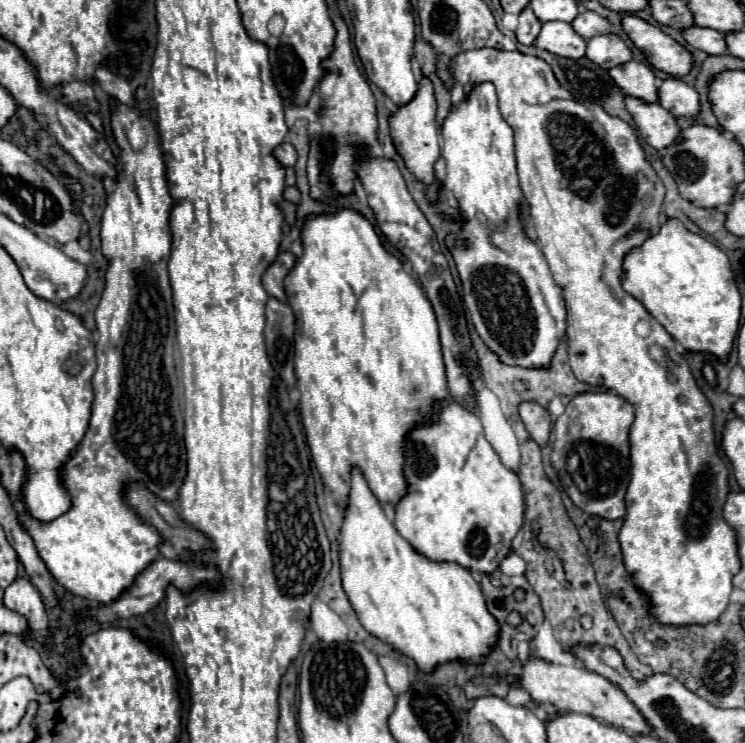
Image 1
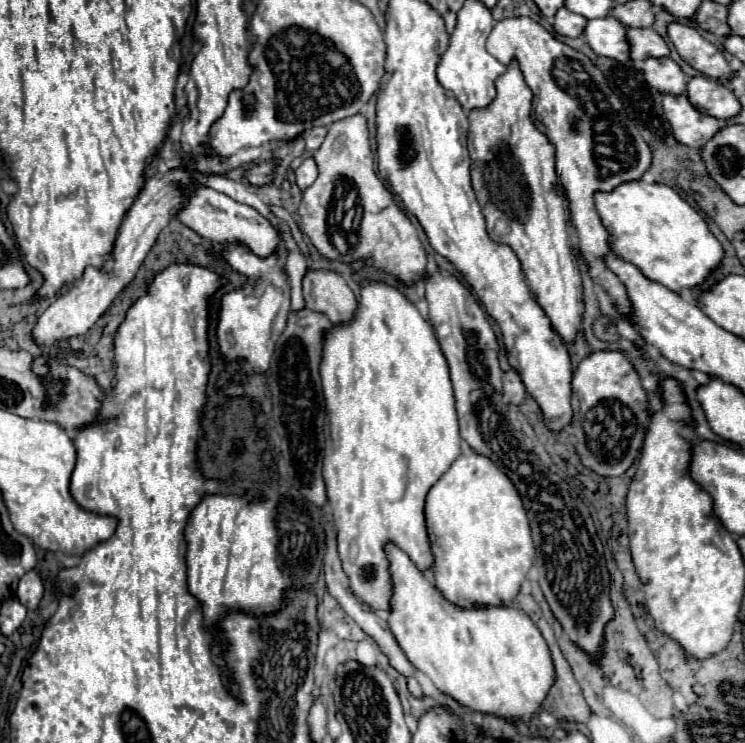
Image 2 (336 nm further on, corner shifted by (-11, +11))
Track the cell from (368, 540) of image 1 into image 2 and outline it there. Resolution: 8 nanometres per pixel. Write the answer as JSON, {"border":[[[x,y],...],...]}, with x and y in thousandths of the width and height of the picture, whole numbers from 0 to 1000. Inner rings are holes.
{"border":[[[519,732],[517,740],[525,756],[525,775],[530,786],[525,808],[528,818],[522,824],[522,845],[530,853],[549,891],[560,902],[573,907],[592,931],[611,939],[619,950],[640,961],[678,966],[686,974],[707,974],[710,969],[715,969],[726,958],[729,945],[740,923],[745,921],[745,896],[734,864],[726,856],[723,845],[713,837],[713,832],[697,824],[691,816],[646,821],[611,818],[608,813],[600,813],[600,808],[595,808],[592,797],[581,786],[579,773],[562,770],[541,740],[536,740],[528,732]]]}

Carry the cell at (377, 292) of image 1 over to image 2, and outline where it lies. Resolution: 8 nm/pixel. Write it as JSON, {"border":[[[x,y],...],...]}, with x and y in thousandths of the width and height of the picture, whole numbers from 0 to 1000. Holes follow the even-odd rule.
{"border":[[[487,382],[474,433],[450,439],[436,450],[431,511],[439,541],[434,643],[439,673],[447,686],[455,751],[477,805],[493,813],[495,821],[525,821],[528,783],[514,735],[528,729],[533,738],[546,740],[565,770],[581,764],[568,678],[576,657],[619,611],[619,587],[600,487],[579,436],[533,388],[519,382]]]}

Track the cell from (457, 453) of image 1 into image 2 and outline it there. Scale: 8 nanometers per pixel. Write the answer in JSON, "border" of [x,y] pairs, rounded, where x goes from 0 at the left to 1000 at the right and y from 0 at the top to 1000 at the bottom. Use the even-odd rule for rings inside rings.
{"border":[[[638,608],[619,611],[576,659],[570,676],[570,697],[584,748],[584,789],[595,799],[595,805],[619,818],[686,816],[691,802],[697,799],[699,786],[707,778],[710,764],[715,762],[718,748],[702,676],[697,673],[697,665],[691,662],[686,646],[681,646],[681,641],[675,641],[675,635],[670,635],[670,630],[664,630],[664,624],[659,624],[659,619],[654,619],[651,614],[643,614]]]}

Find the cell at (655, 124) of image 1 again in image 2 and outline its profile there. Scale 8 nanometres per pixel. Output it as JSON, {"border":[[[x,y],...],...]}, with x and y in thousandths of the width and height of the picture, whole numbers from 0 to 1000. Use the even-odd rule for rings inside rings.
{"border":[[[893,127],[890,145],[893,145],[895,162],[903,170],[906,186],[925,199],[936,199],[936,202],[944,199],[970,170],[976,170],[973,162],[936,151],[928,143],[922,127],[914,127],[914,129]]]}

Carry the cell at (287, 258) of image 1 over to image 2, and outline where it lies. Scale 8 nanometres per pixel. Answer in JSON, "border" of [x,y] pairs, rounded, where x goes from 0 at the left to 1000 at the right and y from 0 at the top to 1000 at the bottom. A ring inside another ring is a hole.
{"border":[[[412,366],[407,374],[409,412],[436,423],[447,439],[468,436],[479,417],[479,401],[452,366]]]}

